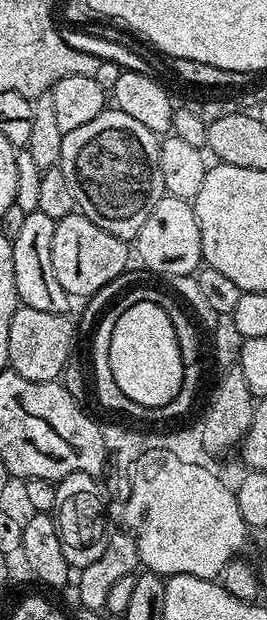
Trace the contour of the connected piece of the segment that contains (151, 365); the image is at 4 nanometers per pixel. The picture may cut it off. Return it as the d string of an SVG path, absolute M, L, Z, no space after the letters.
M151 301L134 305L133 311L116 322L110 341L110 363L119 389L123 389L131 401L147 407L165 406L176 397L186 365L181 360L180 345L170 318Z

